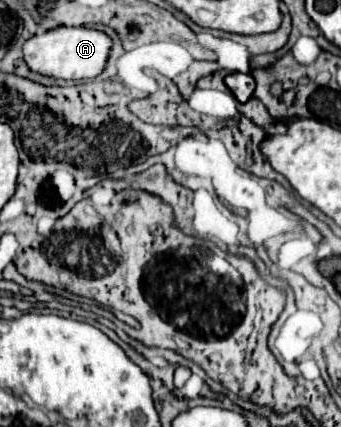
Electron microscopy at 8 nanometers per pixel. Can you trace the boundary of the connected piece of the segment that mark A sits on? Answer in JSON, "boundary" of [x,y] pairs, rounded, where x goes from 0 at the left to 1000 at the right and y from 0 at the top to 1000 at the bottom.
{"boundary":[[[176,61],[147,75],[106,80],[70,103],[70,136],[88,164],[182,187],[282,183],[305,169],[323,131],[328,131],[328,89],[299,70],[252,66],[252,61],[229,61],[229,66]]]}

